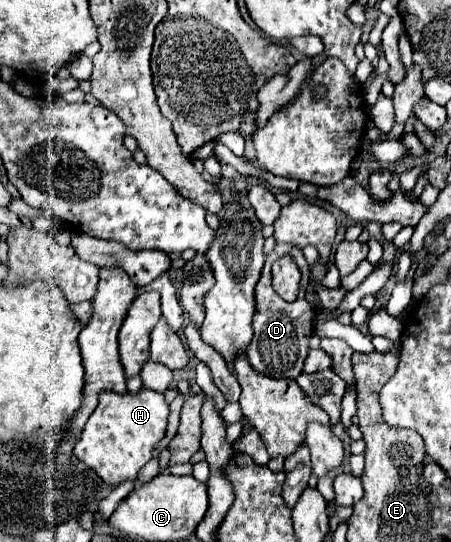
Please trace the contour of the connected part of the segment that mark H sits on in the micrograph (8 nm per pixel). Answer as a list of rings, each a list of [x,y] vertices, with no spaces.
[[[141,389],[139,393],[111,393],[99,395],[99,405],[85,423],[81,441],[75,443],[75,457],[93,469],[103,483],[119,485],[125,479],[135,481],[139,469],[151,459],[153,447],[165,437],[169,405],[163,393]]]

